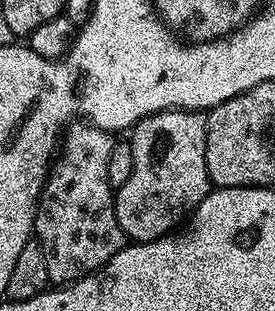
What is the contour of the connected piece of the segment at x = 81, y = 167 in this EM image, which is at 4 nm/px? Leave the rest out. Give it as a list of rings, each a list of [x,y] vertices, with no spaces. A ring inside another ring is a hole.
[[[76,122],[63,133],[58,155],[49,171],[44,189],[40,195],[40,205],[36,207],[36,226],[34,239],[46,254],[46,274],[53,285],[73,284],[110,262],[118,250],[122,250],[126,237],[116,217],[116,198],[114,189],[106,174],[106,162],[110,162],[110,150],[114,143],[111,132],[104,132],[87,122]]]

